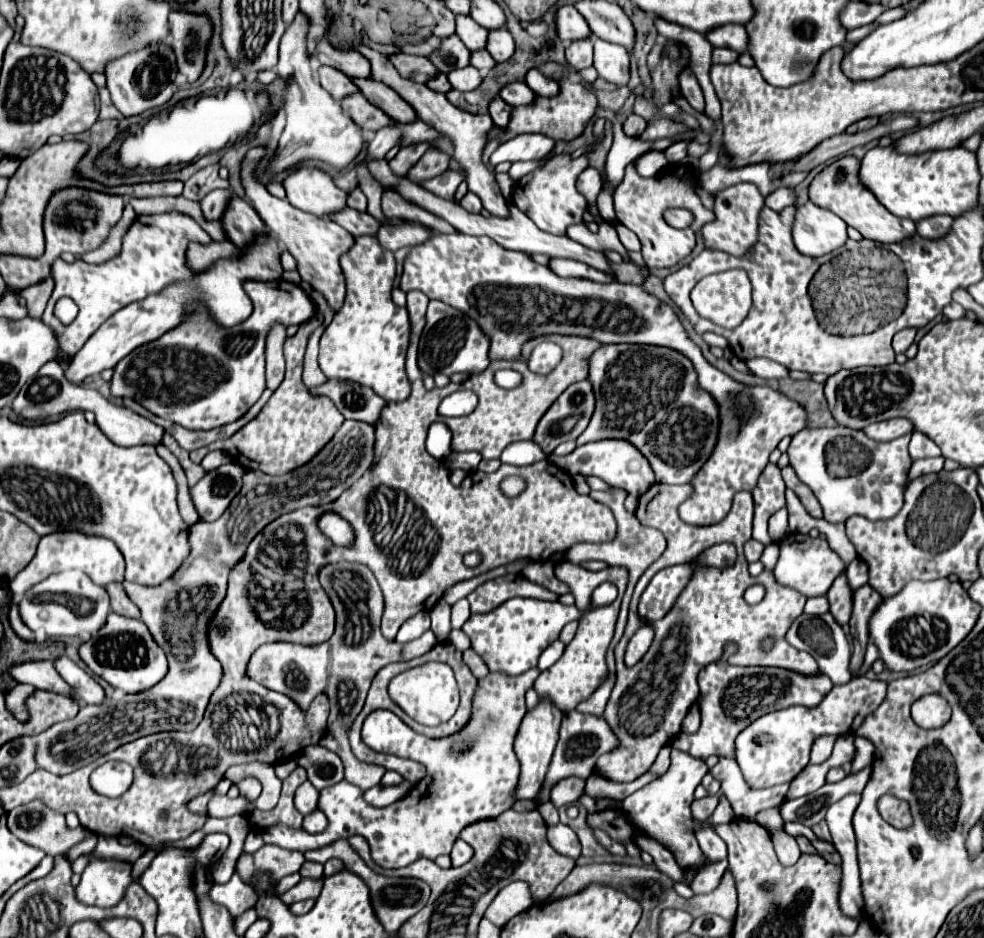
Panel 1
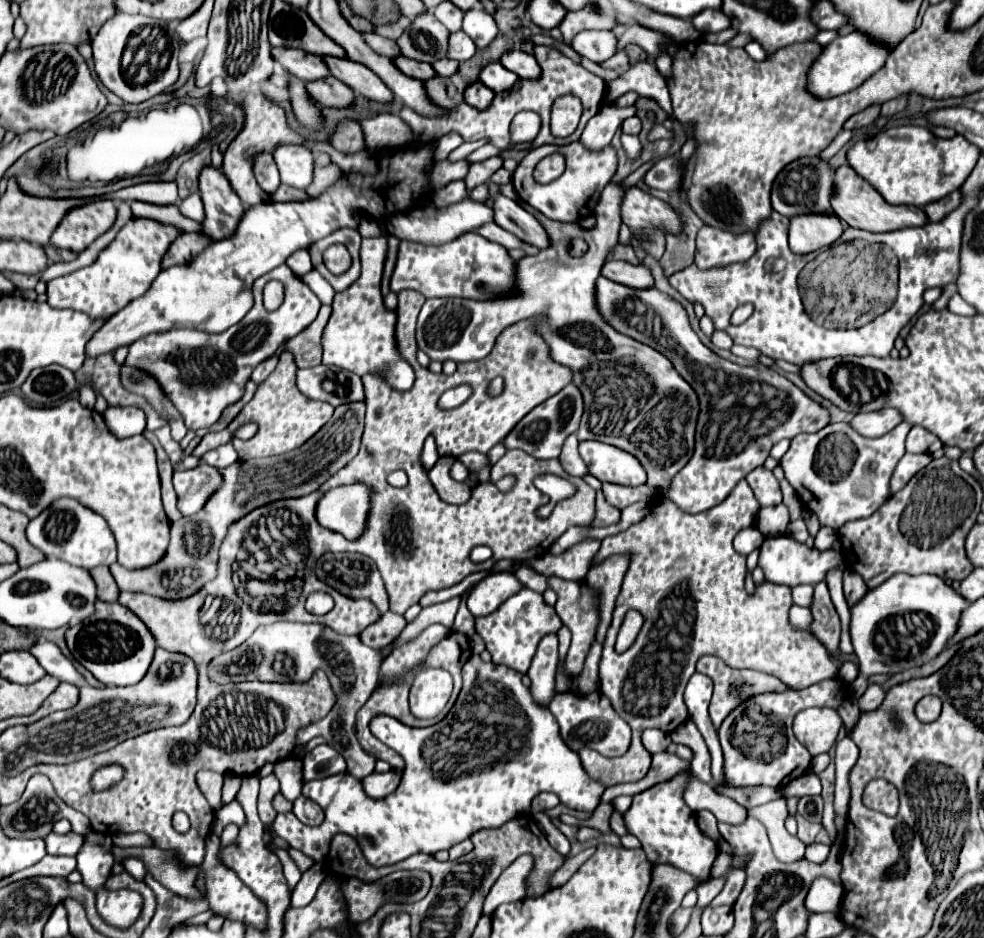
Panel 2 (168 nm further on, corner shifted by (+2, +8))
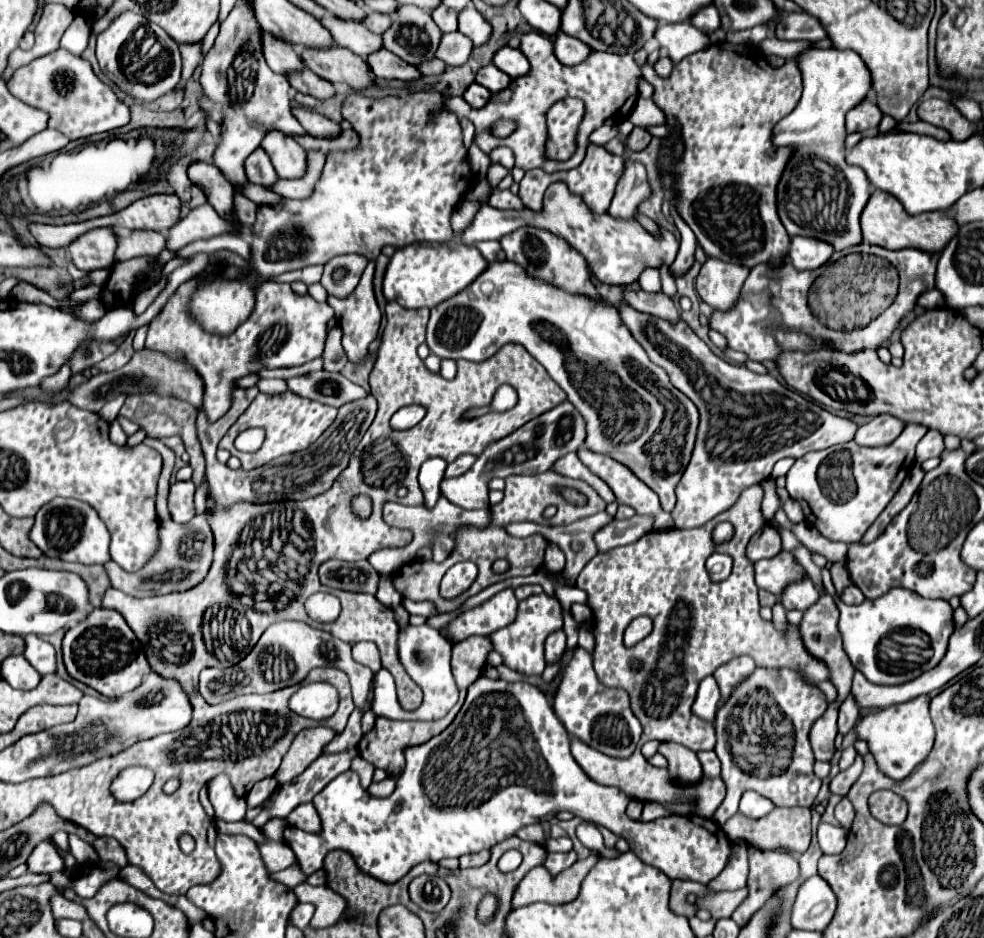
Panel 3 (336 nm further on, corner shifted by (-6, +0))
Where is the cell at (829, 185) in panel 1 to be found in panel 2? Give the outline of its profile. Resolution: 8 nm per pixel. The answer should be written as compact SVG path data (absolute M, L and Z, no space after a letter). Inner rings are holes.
M842 165L834 171L834 191L830 197L830 205L834 213L844 219L850 227L872 231L872 233L886 233L886 231L896 231L904 227L920 227L926 225L928 219L920 207L908 207L908 205L890 205L884 201L884 197L864 179L860 179L850 165Z

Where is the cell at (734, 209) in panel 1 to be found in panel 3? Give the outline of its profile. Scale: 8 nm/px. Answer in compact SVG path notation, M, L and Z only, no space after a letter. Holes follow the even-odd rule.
M708 259L696 277L698 295L712 309L730 311L740 297L740 289L748 273L750 271L746 267L740 267L736 263Z

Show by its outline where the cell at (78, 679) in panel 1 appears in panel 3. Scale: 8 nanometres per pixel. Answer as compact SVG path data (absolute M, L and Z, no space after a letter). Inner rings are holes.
M26 635L24 637L24 657L26 661L36 667L36 671L40 675L46 675L46 673L54 673L56 671L56 653L54 653L54 647L42 639L38 639L36 635Z

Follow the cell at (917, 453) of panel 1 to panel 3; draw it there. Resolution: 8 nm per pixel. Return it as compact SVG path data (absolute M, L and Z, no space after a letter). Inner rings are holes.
M928 429L928 433L920 439L918 447L916 447L916 461L922 463L930 457L940 457L940 453L944 451L944 441L942 441L942 433L936 429Z

